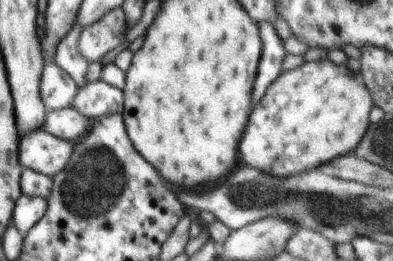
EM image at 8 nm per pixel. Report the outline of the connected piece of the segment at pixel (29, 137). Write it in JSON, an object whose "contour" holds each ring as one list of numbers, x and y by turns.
{"contour":[[42,127,19,138,20,165,38,173,56,176,64,170,74,150,74,143,46,132]]}

